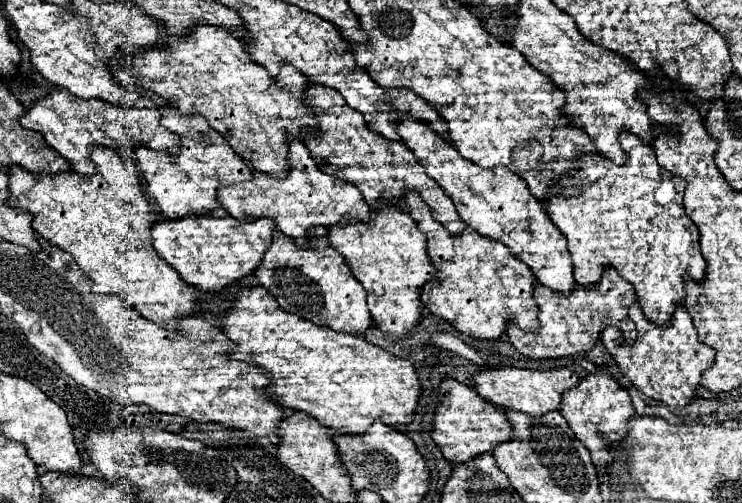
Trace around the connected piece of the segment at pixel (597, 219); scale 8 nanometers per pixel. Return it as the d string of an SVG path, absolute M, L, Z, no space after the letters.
M620 132L622 150L628 154L624 166L616 166L612 160L602 154L582 156L580 170L572 172L562 180L564 194L544 202L546 212L550 214L556 228L568 238L568 250L574 260L574 278L580 286L594 286L602 278L602 270L612 266L618 274L630 282L636 290L636 300L644 316L656 326L668 326L678 304L684 304L684 278L702 282L706 274L706 260L700 252L700 234L696 224L684 214L682 198L686 182L680 176L664 170L654 156L654 148L646 146L638 136Z

